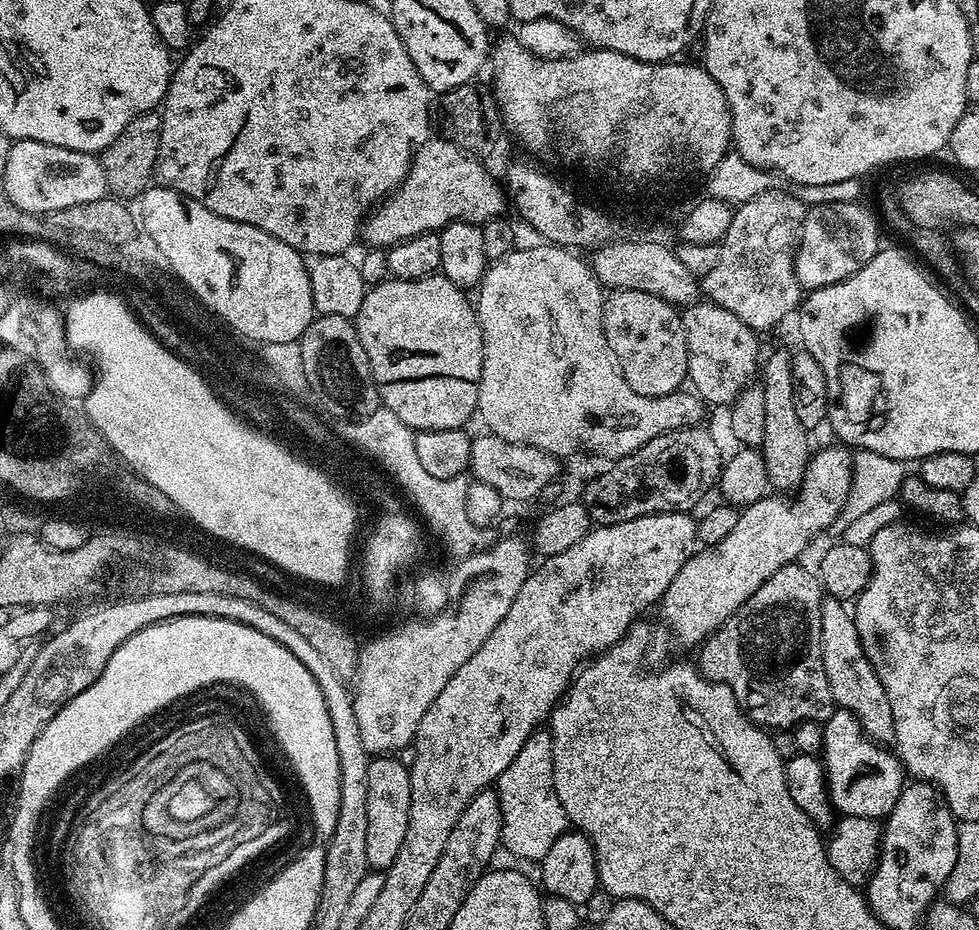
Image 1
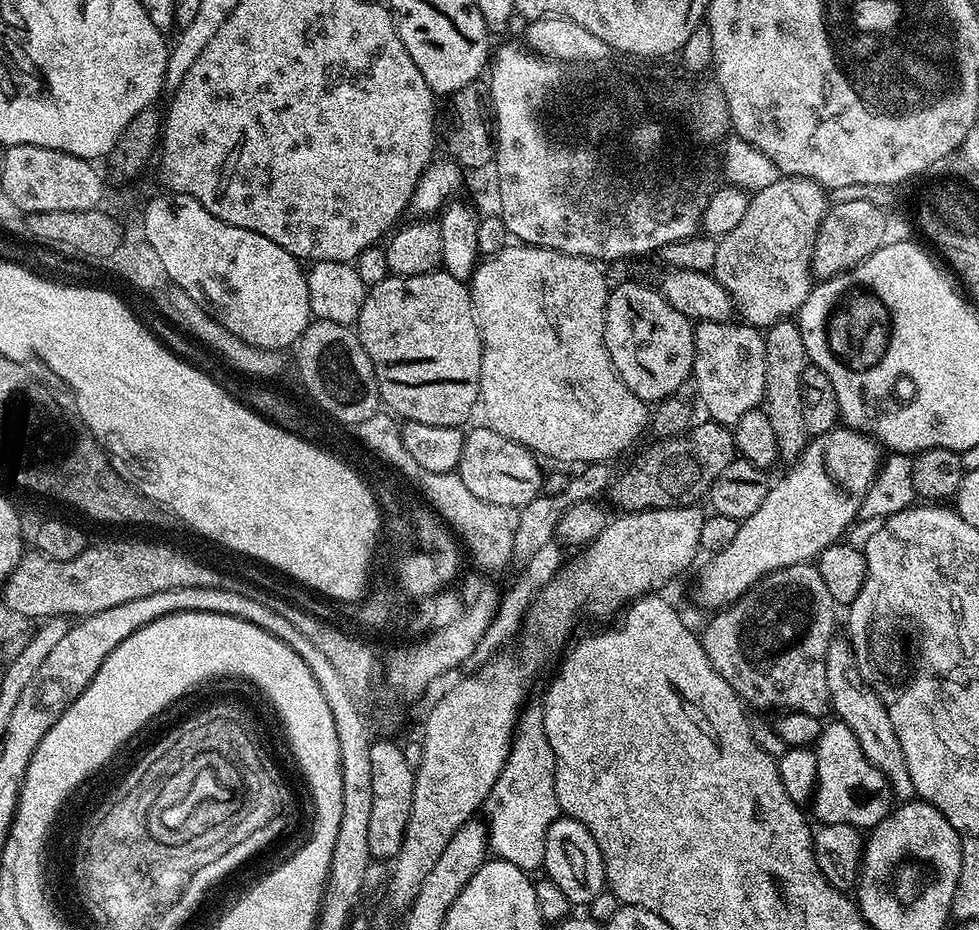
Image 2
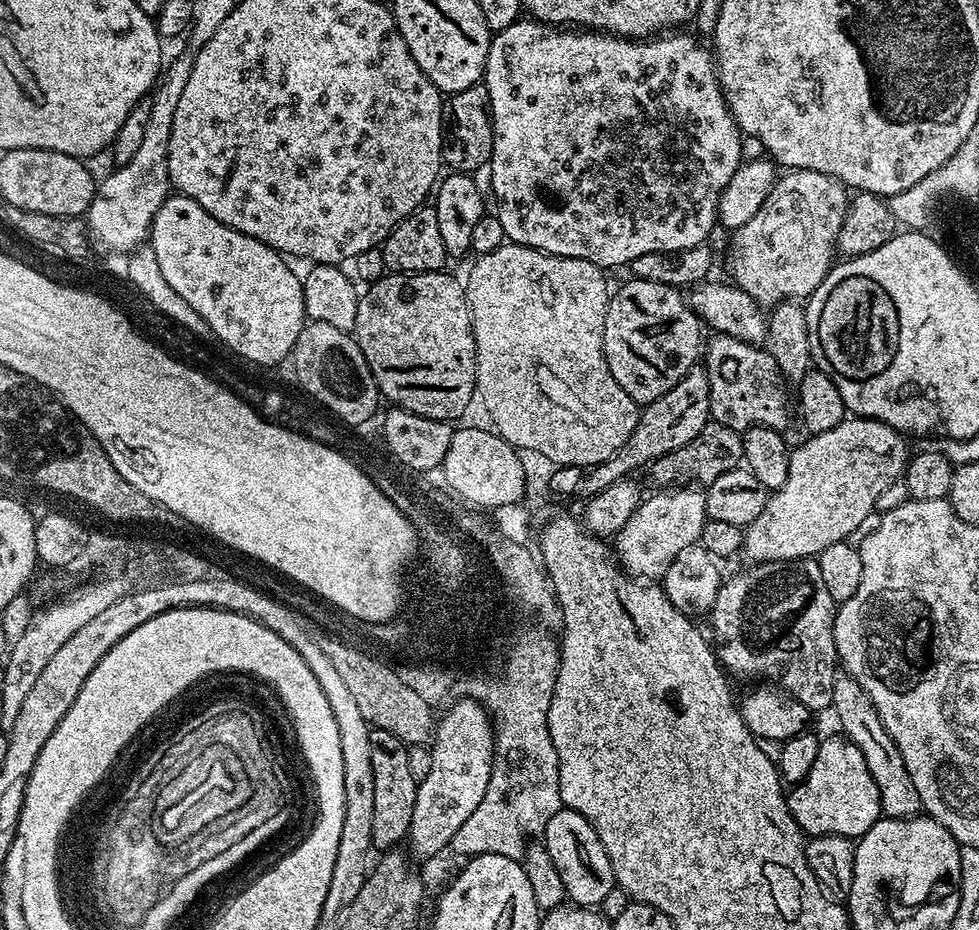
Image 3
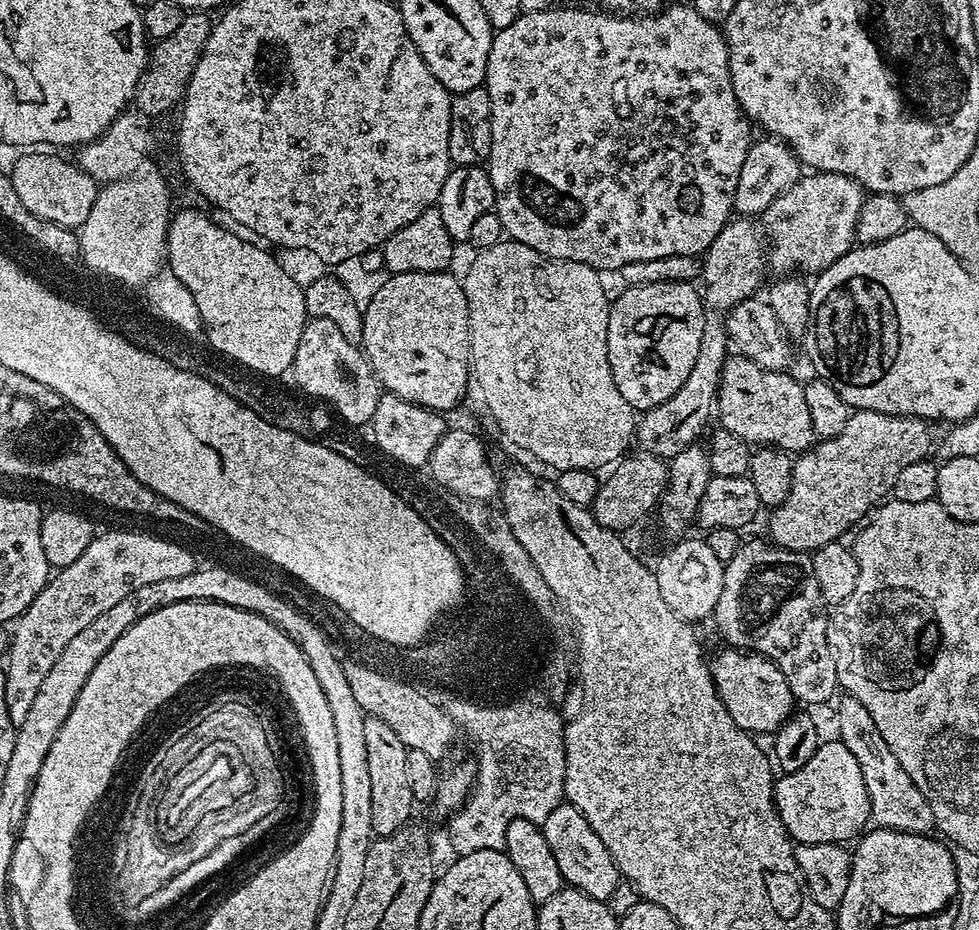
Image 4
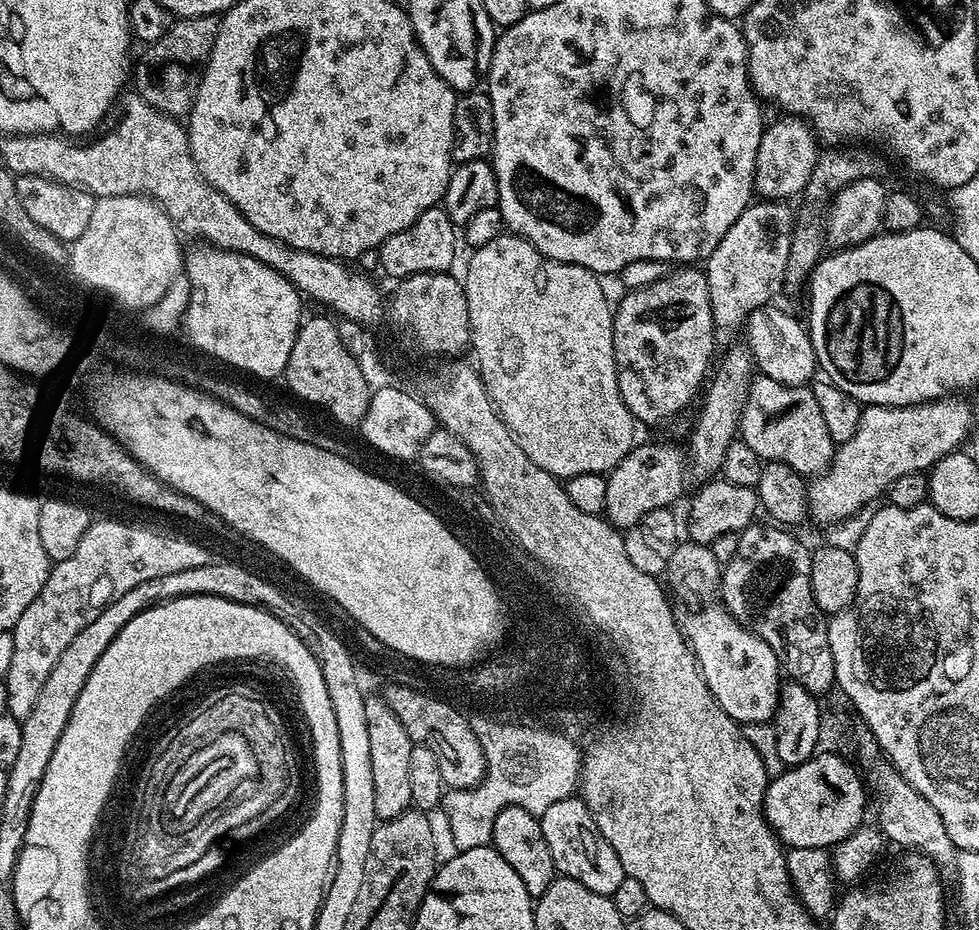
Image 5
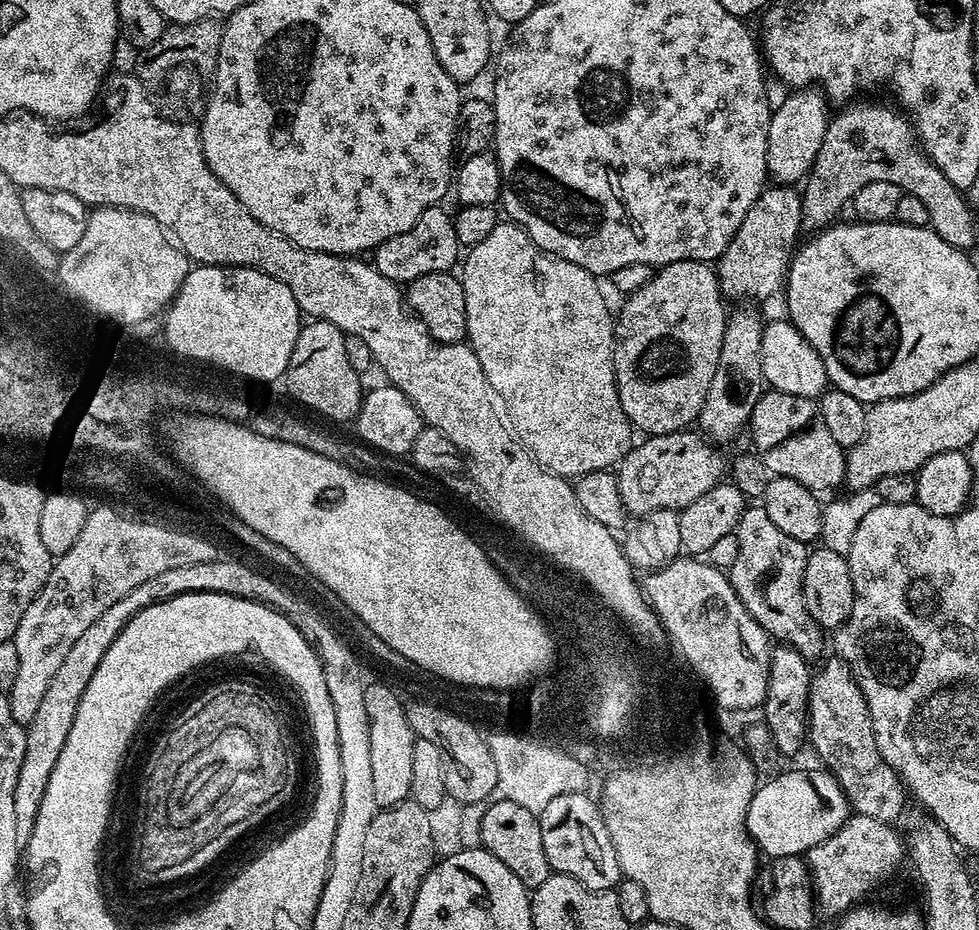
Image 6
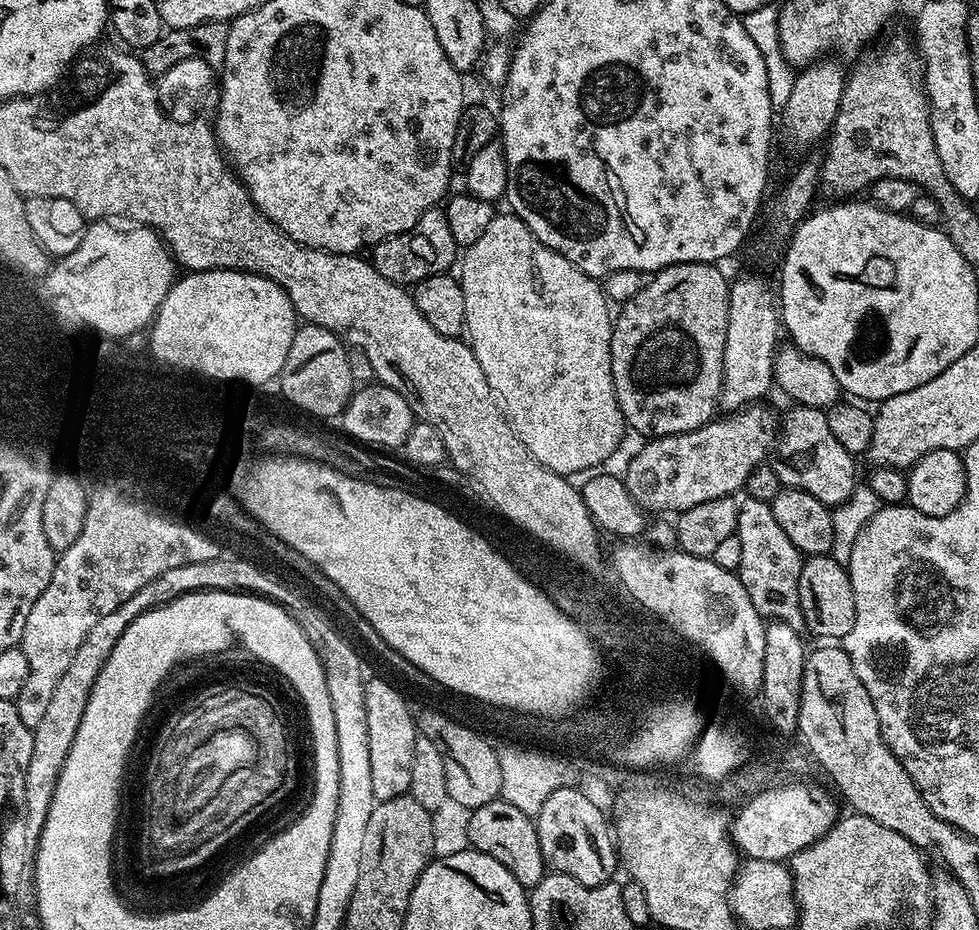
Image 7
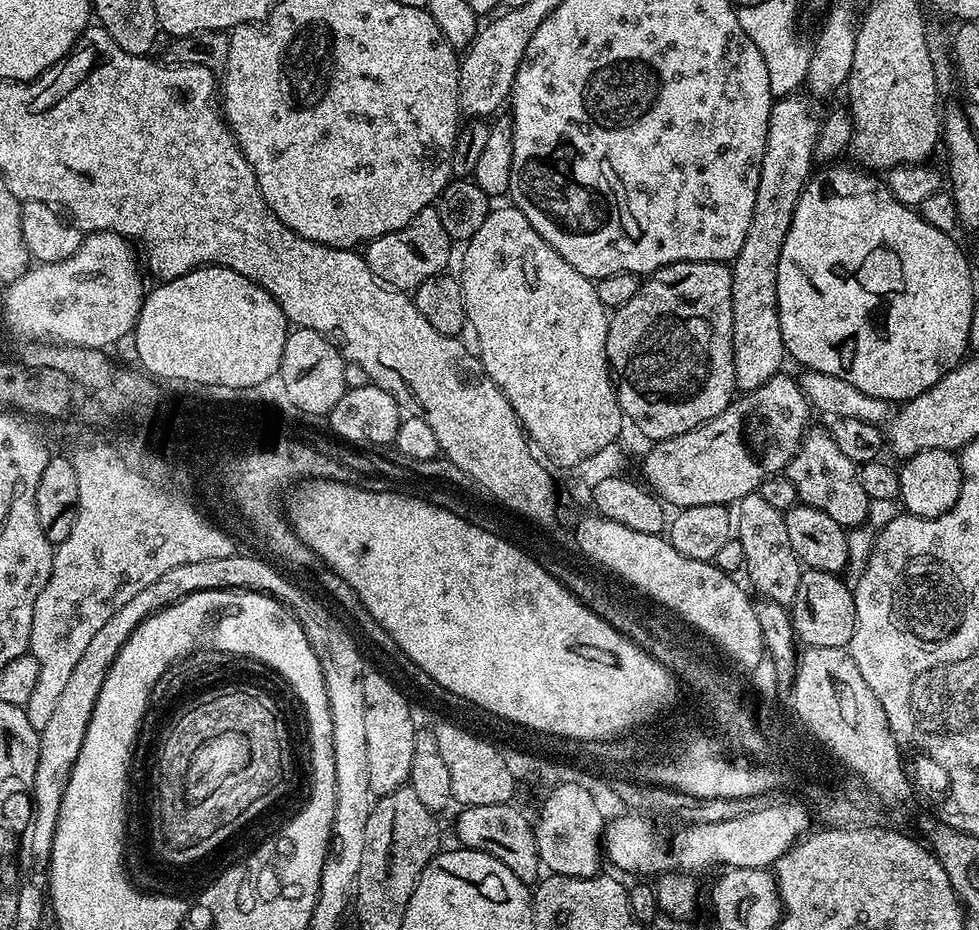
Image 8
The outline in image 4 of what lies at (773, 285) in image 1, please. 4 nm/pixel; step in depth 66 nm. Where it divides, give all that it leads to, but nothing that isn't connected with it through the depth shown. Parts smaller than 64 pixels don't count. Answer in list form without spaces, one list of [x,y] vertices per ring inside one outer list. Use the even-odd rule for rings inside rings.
[[[817,172],[801,175],[800,180],[790,190],[782,193],[772,205],[764,211],[762,223],[768,227],[772,235],[772,250],[770,246],[770,268],[776,274],[792,274],[799,270],[801,273],[812,271],[812,274],[830,267],[838,258],[851,252],[854,241],[858,236],[860,211],[864,208],[866,199],[865,189],[857,180],[850,179],[837,172]]]

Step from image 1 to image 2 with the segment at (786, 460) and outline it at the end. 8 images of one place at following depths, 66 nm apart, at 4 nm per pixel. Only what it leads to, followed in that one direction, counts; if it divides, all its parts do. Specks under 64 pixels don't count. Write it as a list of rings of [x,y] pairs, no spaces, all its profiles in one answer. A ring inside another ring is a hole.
[[[785,318],[773,324],[763,333],[766,346],[766,390],[763,407],[774,430],[774,442],[778,442],[780,460],[795,462],[804,452],[810,439],[806,422],[802,418],[802,370],[808,367],[808,351],[802,342],[802,330],[795,319]]]

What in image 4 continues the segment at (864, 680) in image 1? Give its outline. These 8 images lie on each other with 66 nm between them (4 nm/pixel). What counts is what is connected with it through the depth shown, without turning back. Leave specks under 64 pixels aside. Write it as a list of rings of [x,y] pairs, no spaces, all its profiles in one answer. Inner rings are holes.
[[[844,694],[839,697],[840,705],[836,708],[836,728],[838,739],[858,758],[858,767],[862,770],[862,779],[866,781],[866,794],[870,798],[870,820],[875,827],[889,828],[899,832],[931,833],[934,828],[934,814],[930,810],[930,802],[926,802],[926,794],[910,782],[910,774],[902,770],[902,762],[886,746],[886,738],[882,738],[874,718],[870,718],[870,710],[858,702],[858,698]]]

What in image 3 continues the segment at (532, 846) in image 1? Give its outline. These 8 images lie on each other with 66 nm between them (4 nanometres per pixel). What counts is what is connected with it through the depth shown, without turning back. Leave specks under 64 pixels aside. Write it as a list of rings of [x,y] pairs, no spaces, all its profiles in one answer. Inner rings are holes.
[[[552,656],[552,660],[520,660],[520,672],[512,672],[504,684],[480,684],[480,703],[488,709],[490,719],[494,725],[494,751],[492,754],[492,773],[490,782],[486,786],[486,794],[482,797],[482,802],[478,802],[478,810],[462,822],[462,827],[458,829],[458,834],[454,834],[450,848],[456,851],[463,858],[481,856],[482,854],[502,854],[511,860],[523,861],[524,850],[529,843],[530,838],[536,838],[543,833],[546,822],[554,818],[554,814],[560,811],[562,805],[560,802],[560,791],[558,790],[558,754],[554,750],[554,742],[550,742],[550,730],[548,729],[548,711],[550,710],[550,698],[554,694],[554,685],[552,685],[552,672],[558,672],[560,665],[560,656]]]

